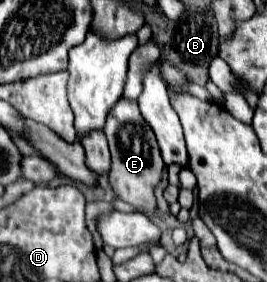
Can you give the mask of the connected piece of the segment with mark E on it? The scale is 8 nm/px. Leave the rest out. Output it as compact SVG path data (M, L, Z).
M122 98L108 112L104 132L106 132L108 144L110 144L110 154L112 154L112 168L108 172L108 178L110 178L110 186L112 186L114 194L120 200L132 204L138 212L146 212L146 210L156 212L154 188L160 184L166 164L160 156L160 148L158 148L152 128L146 124L146 120L142 118L142 114L138 110L138 102Z

